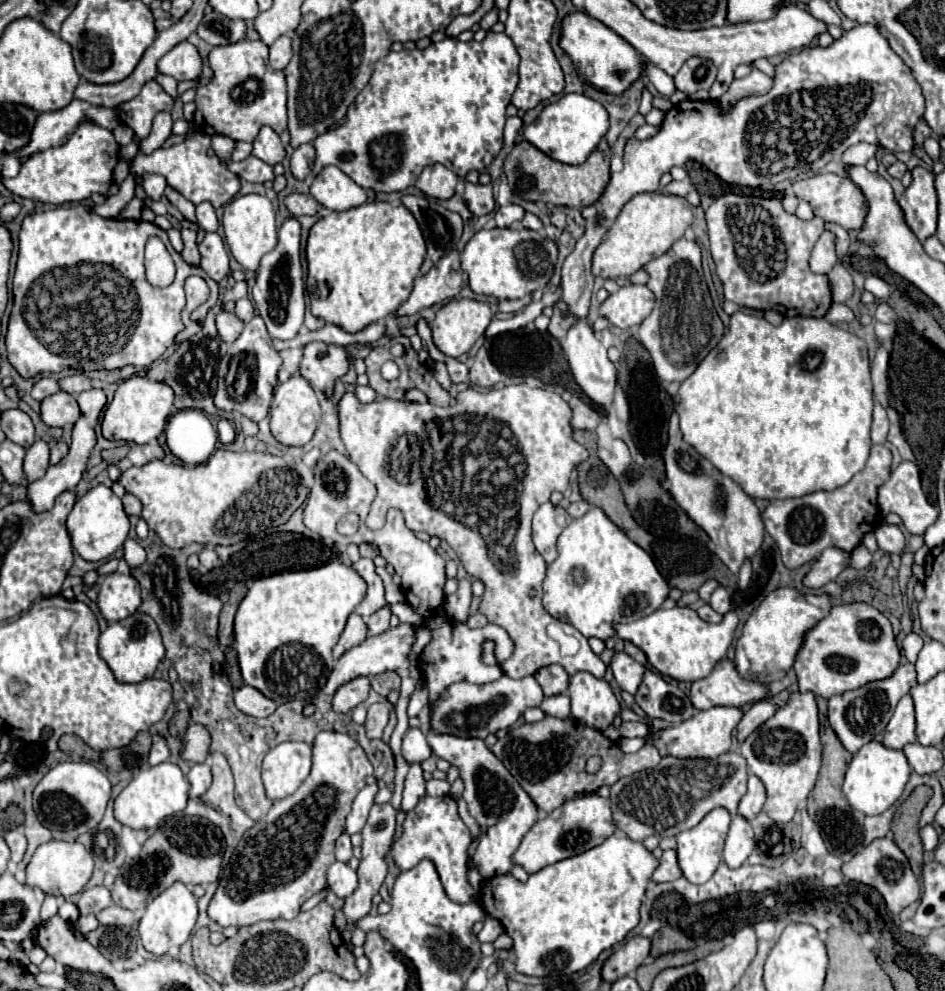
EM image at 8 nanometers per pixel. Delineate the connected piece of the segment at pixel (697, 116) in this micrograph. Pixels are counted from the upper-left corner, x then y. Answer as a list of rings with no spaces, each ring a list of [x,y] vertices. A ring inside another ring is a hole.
[[[861,24],[853,30],[843,32],[843,38],[835,40],[829,48],[809,46],[801,52],[793,52],[791,56],[787,56],[777,66],[773,90],[765,96],[749,96],[741,100],[729,114],[721,114],[711,100],[683,100],[675,104],[665,114],[657,136],[649,140],[627,140],[623,154],[623,170],[611,174],[611,180],[601,196],[601,208],[597,210],[597,218],[605,224],[613,224],[621,208],[635,194],[655,192],[663,174],[667,174],[673,166],[685,166],[685,162],[689,160],[697,160],[727,184],[771,188],[777,182],[795,180],[805,172],[821,170],[827,162],[839,160],[849,146],[859,142],[879,144],[893,152],[907,152],[913,148],[915,124],[923,110],[925,98],[909,66],[901,60],[901,56],[897,56],[891,50],[887,38],[877,30],[875,24]],[[753,128],[761,132],[759,148],[753,148]]]

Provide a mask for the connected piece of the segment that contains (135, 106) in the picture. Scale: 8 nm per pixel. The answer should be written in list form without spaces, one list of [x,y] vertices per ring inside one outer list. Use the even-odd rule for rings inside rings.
[[[147,82],[137,98],[131,102],[125,102],[117,108],[119,120],[133,128],[133,132],[141,138],[147,138],[151,132],[151,122],[157,112],[167,110],[171,112],[173,108],[173,98],[155,82]]]

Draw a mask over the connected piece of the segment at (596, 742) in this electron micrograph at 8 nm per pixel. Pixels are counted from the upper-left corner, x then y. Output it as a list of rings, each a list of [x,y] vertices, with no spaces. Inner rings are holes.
[[[549,714],[539,722],[511,728],[509,732],[505,732],[505,736],[501,734],[491,750],[515,776],[515,780],[523,786],[523,790],[531,796],[535,806],[547,814],[565,804],[567,800],[571,800],[573,796],[591,794],[599,786],[611,786],[621,776],[655,768],[661,762],[661,754],[653,744],[645,744],[635,754],[625,754],[617,746],[617,742],[611,742],[601,732],[577,724],[577,720],[573,718],[563,720]],[[595,754],[607,756],[607,764],[597,774],[587,774],[585,762],[589,756]]]

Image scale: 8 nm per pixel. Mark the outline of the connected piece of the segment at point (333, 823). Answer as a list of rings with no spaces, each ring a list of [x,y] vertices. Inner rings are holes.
[[[319,732],[313,742],[311,774],[297,792],[273,802],[263,822],[259,820],[243,834],[225,874],[219,878],[219,888],[207,906],[207,916],[221,928],[251,926],[259,920],[295,918],[301,910],[301,904],[327,886],[325,872],[329,864],[335,862],[335,840],[343,834],[345,818],[351,812],[353,798],[365,786],[365,778],[369,774],[373,774],[373,766],[367,760],[363,748],[351,736],[339,732]]]

